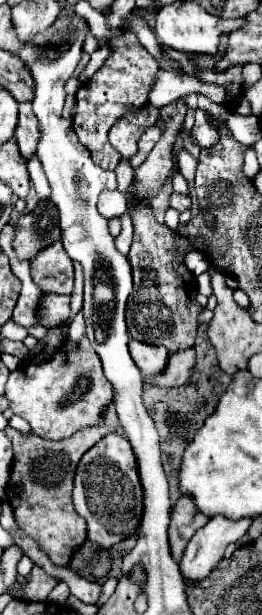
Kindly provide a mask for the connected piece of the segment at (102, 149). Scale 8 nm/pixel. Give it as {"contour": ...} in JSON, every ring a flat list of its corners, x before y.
{"contour":[[123,29,119,37,111,39,111,45,113,55,95,73,95,77,82,84,76,93,76,115,73,120,81,120,81,125,74,125,73,128,79,141,91,151,93,163,115,171,117,163,121,161,121,153,111,147,107,133,125,113,137,113,141,107,145,107,159,65,129,29]]}

